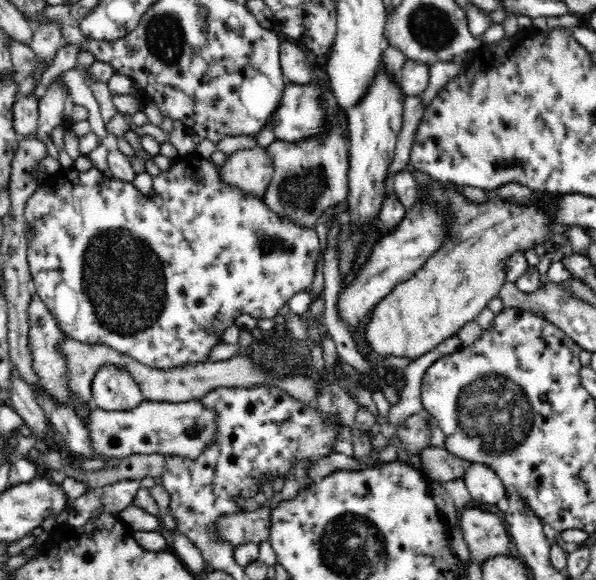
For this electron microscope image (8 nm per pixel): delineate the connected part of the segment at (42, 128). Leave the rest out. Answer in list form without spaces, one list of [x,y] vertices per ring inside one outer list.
[[[57,79],[57,84],[47,88],[45,95],[38,99],[38,129],[36,134],[41,140],[47,140],[55,126],[64,122],[64,112],[67,109],[67,88]]]

